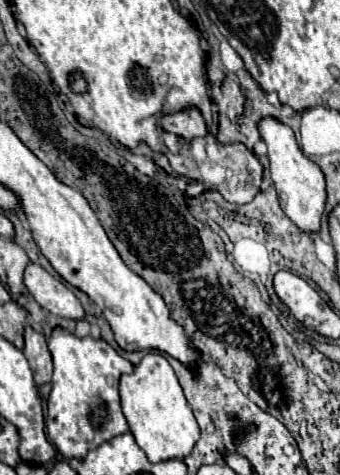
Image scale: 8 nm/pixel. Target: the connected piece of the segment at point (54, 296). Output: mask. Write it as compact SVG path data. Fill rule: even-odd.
M29 263L25 267L25 277L23 283L27 287L27 291L35 297L35 301L51 311L53 315L65 317L65 319L83 319L83 307L79 303L79 299L73 295L73 291L61 283L59 279L55 279L53 275L49 275L41 265L37 263Z

